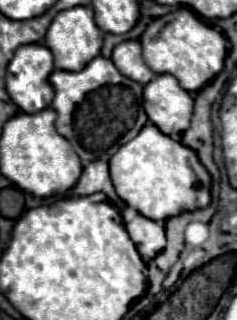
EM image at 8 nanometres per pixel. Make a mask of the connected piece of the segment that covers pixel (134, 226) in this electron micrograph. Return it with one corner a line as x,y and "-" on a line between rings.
138,214
134,220
126,224
126,230
144,262
158,256
166,246
166,234
164,234
162,222
156,222

